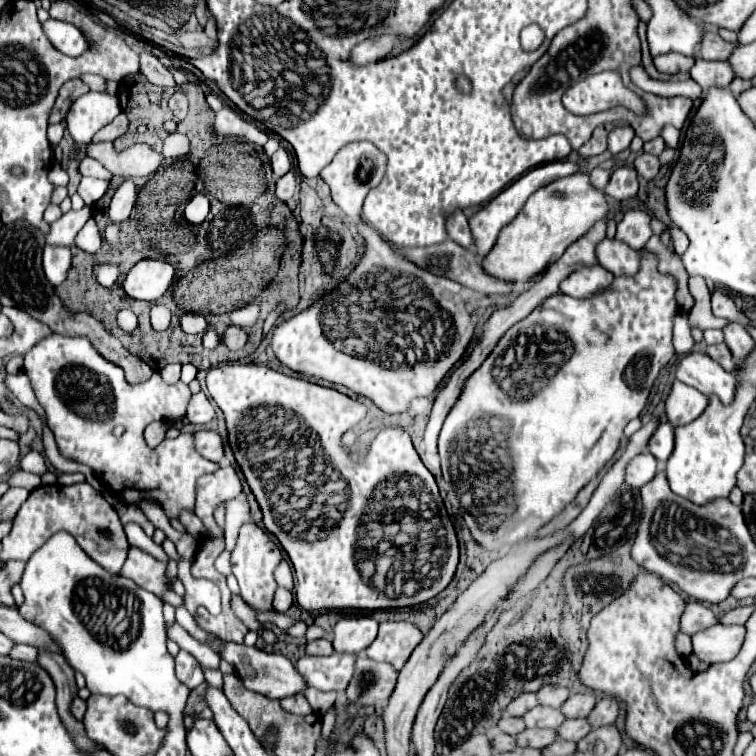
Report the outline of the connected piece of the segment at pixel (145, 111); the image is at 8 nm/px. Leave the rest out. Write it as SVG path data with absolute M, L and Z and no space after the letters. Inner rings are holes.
M142 74L128 76L118 86L118 100L122 106L122 112L130 118L130 126L146 124L146 126L162 126L164 120L168 120L168 98L176 92L176 88L156 88L152 86ZM148 92L162 94L160 104L150 104Z

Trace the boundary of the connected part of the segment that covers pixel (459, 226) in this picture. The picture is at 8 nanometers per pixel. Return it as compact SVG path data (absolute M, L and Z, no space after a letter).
M454 210L450 216L446 216L446 232L448 238L452 238L454 242L458 242L464 248L472 248L472 236L470 236L470 226L468 226L468 218L462 214L462 210Z

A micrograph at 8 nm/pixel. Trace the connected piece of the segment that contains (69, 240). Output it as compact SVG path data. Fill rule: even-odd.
M86 208L86 212L70 210L70 212L62 214L56 222L52 222L52 230L50 230L50 236L46 236L46 242L54 244L54 246L72 246L76 234L82 230L82 226L86 224L88 218L90 218L88 208Z

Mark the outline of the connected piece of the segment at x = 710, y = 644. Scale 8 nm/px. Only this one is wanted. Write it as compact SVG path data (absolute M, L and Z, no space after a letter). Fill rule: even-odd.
M714 624L692 636L692 654L704 664L728 662L738 654L746 628L740 624Z

